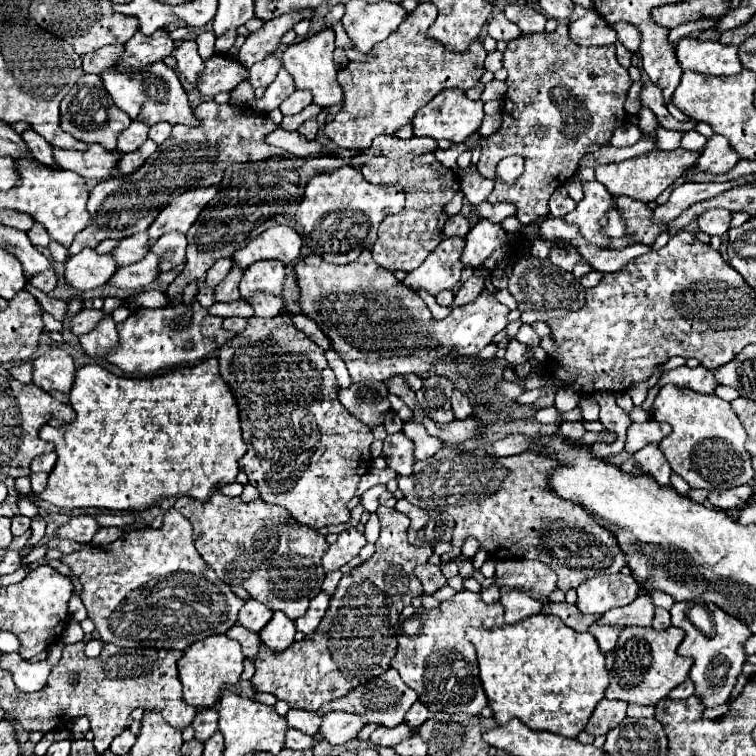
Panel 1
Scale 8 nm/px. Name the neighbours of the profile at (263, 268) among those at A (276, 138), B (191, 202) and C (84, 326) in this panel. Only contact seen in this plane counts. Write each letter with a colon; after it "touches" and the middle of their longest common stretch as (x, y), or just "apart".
A: apart
B: apart
C: apart

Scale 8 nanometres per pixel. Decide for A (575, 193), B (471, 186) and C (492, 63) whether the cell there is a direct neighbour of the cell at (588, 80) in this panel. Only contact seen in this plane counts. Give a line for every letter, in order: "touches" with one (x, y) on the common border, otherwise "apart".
A: touches (569, 179)
B: touches (490, 180)
C: touches (503, 60)

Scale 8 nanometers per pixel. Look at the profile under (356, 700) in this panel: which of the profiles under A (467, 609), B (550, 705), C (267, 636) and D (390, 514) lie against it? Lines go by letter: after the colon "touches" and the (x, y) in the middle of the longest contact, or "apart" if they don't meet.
A: touches (405, 682)
B: apart
C: apart
D: touches (353, 688)

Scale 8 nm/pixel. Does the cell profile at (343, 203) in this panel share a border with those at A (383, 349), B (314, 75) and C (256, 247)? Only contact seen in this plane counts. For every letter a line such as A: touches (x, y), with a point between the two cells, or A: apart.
A: touches (336, 263)
B: apart
C: touches (300, 235)

